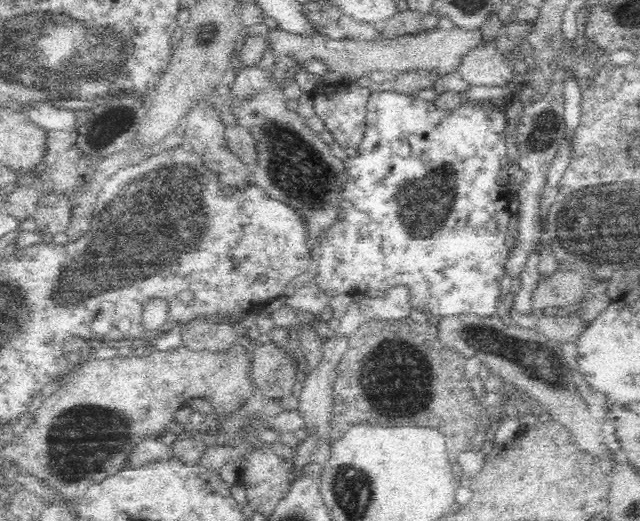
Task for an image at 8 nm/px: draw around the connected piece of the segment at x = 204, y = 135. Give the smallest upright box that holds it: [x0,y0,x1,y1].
[186,108,251,190]

